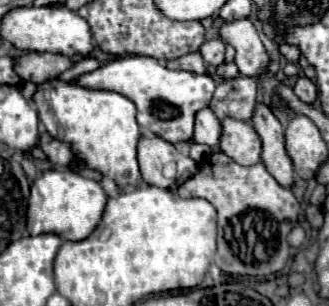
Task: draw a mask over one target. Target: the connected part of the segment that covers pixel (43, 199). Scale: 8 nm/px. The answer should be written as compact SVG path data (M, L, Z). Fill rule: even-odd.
M45 170L35 182L27 208L29 234L59 234L63 240L83 240L95 230L107 204L103 186L95 180L83 178L73 170Z

